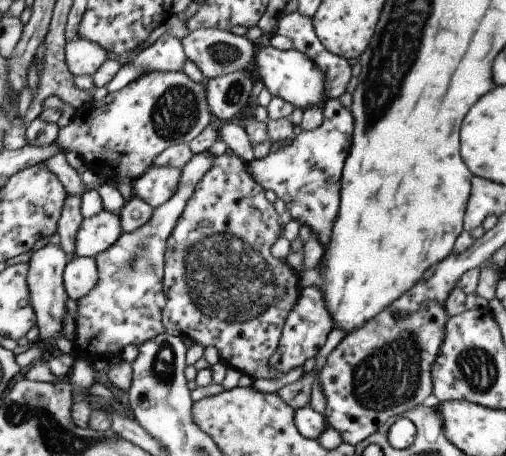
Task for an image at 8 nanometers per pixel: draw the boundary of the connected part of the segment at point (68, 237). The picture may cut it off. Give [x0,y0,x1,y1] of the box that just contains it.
[56,195,83,262]

